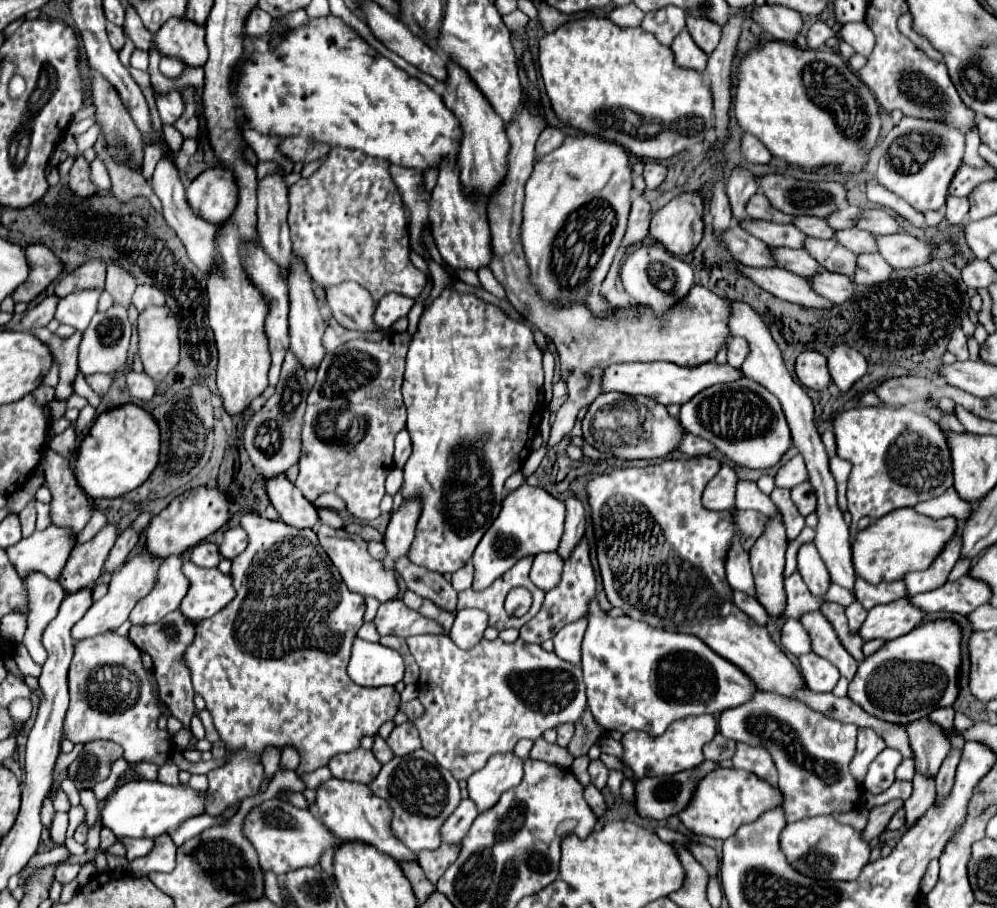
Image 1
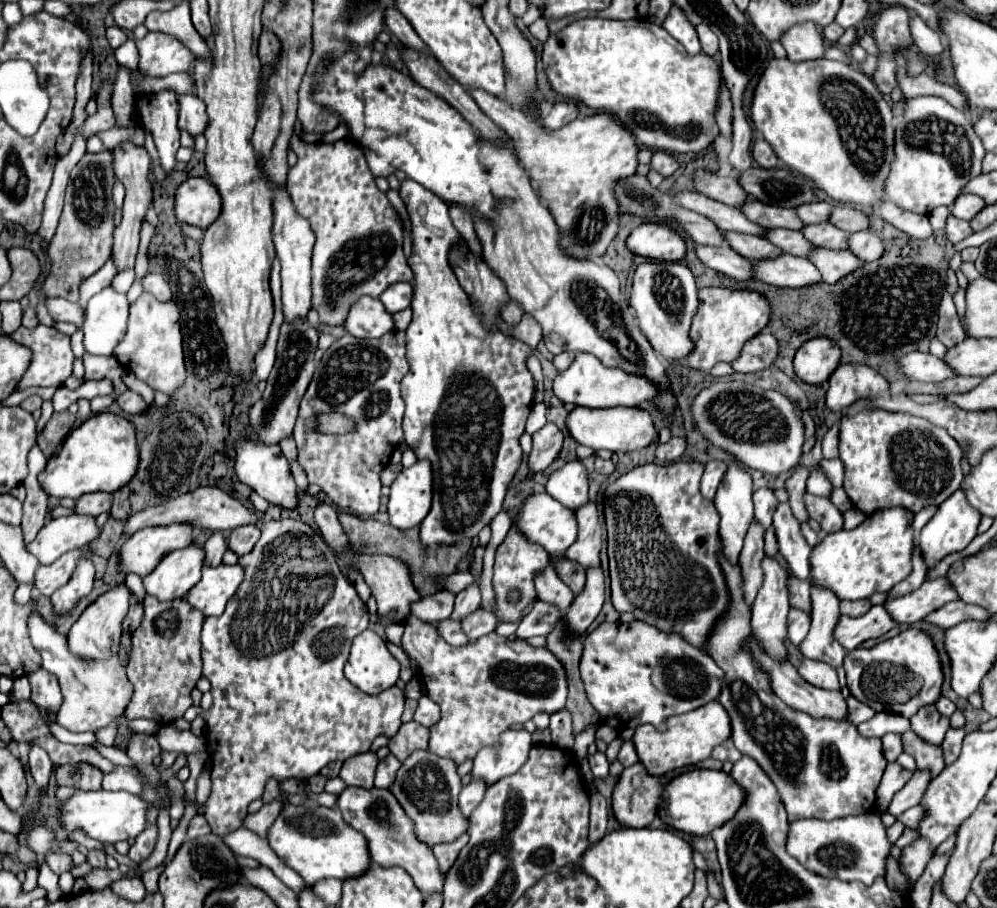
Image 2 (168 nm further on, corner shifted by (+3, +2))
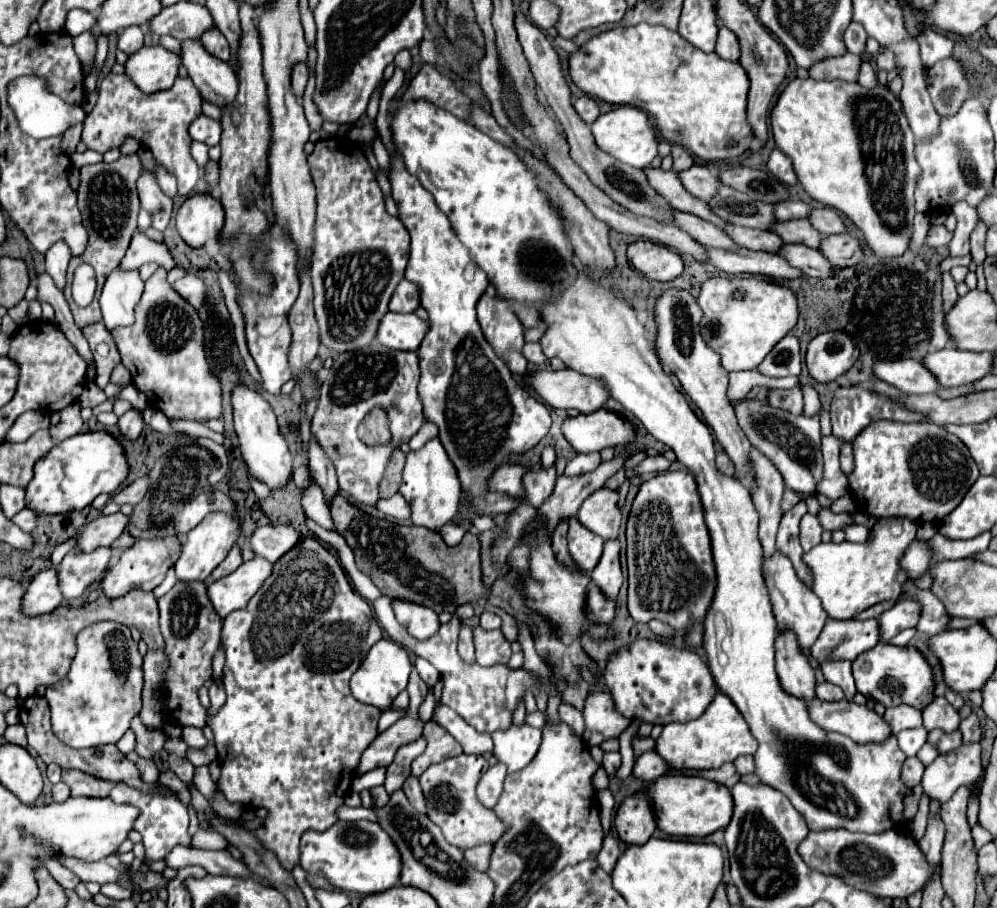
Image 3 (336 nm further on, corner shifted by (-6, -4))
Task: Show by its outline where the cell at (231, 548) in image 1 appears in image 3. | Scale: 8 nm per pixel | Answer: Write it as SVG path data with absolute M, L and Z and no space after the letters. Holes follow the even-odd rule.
M289 525L257 527L251 535L251 551L269 563L275 563L299 541L299 533Z

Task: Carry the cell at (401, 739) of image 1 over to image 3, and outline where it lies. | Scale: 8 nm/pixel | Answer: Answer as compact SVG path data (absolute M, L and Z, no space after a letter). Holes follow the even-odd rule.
M431 721L423 727L421 737L427 741L427 747L411 763L411 775L415 775L415 777L419 777L431 763L439 763L443 759L449 759L449 757L463 753L459 743L447 731L443 731L441 727L435 727L435 723L431 723Z

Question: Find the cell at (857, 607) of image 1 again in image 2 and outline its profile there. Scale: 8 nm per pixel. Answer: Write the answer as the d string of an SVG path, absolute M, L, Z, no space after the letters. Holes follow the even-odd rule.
M862 599L862 601L840 601L840 613L850 615L850 617L860 617L860 615L864 615L870 607L872 607L870 599Z

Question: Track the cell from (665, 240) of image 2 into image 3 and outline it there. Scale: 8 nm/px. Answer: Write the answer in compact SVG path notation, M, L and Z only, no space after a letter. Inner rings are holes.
M639 239L627 249L629 263L649 281L673 281L683 273L683 257L655 241Z

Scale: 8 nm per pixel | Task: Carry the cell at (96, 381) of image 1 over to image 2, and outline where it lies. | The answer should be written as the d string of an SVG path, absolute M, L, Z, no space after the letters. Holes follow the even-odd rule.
M84 353L84 367L86 367L86 379L110 379L118 381L122 375L122 365L110 355L110 357L98 357L92 353Z

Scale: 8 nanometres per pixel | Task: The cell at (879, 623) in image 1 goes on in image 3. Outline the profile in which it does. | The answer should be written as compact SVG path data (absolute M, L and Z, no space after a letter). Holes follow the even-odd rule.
M829 619L811 647L815 659L849 659L873 649L881 639L879 621L867 619Z

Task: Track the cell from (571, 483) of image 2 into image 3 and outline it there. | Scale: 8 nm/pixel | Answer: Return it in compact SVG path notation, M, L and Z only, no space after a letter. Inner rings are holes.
M587 453L587 455L575 455L567 467L565 467L565 477L575 477L575 475L583 475L589 471L595 471L599 467L601 459L599 453Z

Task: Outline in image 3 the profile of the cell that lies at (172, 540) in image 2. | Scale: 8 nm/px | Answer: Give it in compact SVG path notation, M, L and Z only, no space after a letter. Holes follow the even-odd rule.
M161 537L161 539L141 539L129 549L123 551L115 567L111 565L105 579L103 579L103 595L105 597L119 597L125 595L131 589L143 589L153 591L167 575L167 571L175 565L175 561L181 555L181 543L177 537Z

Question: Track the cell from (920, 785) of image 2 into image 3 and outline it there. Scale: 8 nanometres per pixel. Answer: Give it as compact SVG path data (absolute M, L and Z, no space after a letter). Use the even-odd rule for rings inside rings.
M961 745L951 751L951 755L939 755L931 767L925 769L921 787L929 801L945 803L959 787L975 783L981 773L981 745Z

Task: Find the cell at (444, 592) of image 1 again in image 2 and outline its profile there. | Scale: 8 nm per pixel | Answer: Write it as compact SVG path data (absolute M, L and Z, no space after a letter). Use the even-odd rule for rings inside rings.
M454 573L450 577L444 579L444 587L452 593L460 593L460 589L470 587L470 583L474 583L474 575L472 573Z

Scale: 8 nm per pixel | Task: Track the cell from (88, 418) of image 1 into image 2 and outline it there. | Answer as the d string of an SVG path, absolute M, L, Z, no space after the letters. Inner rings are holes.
M114 395L94 397L94 399L90 401L90 405L92 405L92 413L102 413L102 411L106 411L106 409L108 409L112 403L114 403Z

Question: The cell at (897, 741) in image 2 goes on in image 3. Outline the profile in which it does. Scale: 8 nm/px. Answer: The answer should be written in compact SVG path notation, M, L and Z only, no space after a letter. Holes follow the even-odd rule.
M925 727L919 729L911 729L911 731L901 731L897 735L899 741L899 749L907 755L907 757L915 757L915 753L921 749L921 745L927 741L927 731Z

